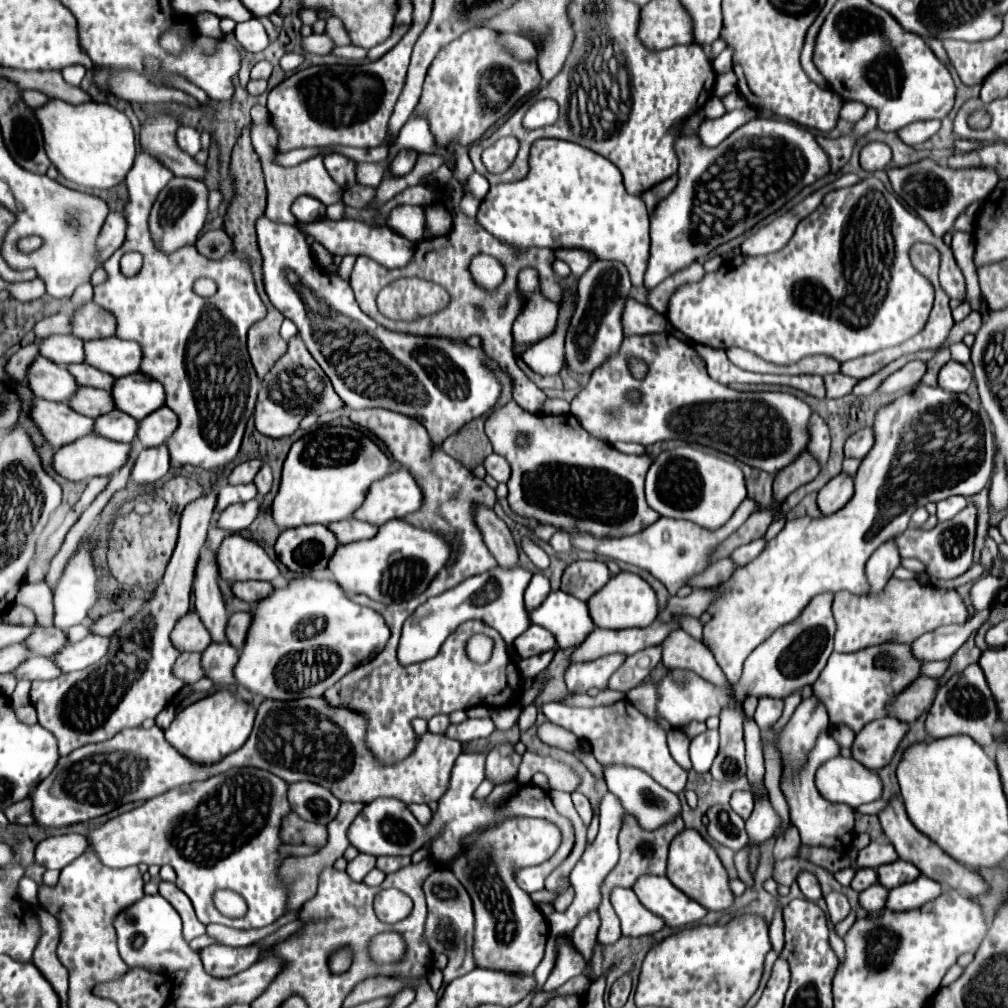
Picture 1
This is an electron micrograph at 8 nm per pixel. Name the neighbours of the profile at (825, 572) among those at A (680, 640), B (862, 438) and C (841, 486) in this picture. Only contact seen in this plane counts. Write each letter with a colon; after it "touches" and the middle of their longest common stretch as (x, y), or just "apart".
A: touches (716, 662)
B: touches (872, 445)
C: touches (846, 503)

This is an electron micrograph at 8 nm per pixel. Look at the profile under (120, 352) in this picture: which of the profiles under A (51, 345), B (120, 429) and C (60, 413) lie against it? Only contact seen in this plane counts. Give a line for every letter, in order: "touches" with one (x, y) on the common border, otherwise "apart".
A: touches (83, 351)
B: apart
C: apart

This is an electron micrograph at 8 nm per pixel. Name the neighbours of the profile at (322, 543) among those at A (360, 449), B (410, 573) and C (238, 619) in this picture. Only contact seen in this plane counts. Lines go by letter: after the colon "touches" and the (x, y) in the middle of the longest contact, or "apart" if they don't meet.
A: touches (304, 525)
B: touches (332, 553)
C: apart

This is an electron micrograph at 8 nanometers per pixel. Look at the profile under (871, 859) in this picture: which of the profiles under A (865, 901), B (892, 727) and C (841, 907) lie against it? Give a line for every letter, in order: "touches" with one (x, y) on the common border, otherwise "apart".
A: apart
B: apart
C: apart

